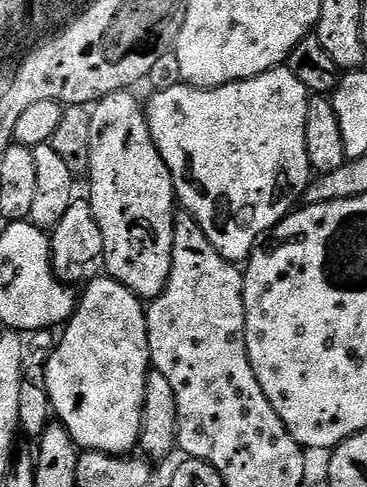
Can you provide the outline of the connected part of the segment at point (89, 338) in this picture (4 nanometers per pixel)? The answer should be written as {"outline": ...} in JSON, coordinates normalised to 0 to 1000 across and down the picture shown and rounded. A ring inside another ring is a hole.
{"outline":[[[294,569],[240,575],[226,595],[199,649],[163,682],[155,723],[136,733],[134,747],[120,747],[123,797],[144,828],[144,852],[177,875],[183,889],[193,889],[213,920],[341,938],[384,906],[395,793],[411,760],[395,657],[401,630],[368,602],[357,602],[357,593]]]}

